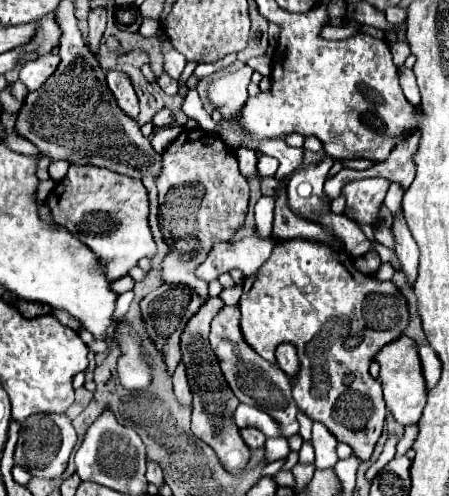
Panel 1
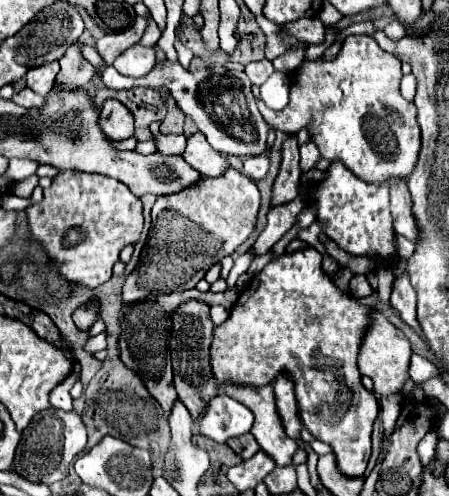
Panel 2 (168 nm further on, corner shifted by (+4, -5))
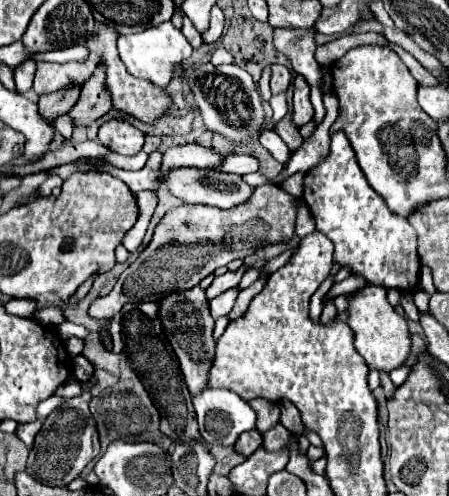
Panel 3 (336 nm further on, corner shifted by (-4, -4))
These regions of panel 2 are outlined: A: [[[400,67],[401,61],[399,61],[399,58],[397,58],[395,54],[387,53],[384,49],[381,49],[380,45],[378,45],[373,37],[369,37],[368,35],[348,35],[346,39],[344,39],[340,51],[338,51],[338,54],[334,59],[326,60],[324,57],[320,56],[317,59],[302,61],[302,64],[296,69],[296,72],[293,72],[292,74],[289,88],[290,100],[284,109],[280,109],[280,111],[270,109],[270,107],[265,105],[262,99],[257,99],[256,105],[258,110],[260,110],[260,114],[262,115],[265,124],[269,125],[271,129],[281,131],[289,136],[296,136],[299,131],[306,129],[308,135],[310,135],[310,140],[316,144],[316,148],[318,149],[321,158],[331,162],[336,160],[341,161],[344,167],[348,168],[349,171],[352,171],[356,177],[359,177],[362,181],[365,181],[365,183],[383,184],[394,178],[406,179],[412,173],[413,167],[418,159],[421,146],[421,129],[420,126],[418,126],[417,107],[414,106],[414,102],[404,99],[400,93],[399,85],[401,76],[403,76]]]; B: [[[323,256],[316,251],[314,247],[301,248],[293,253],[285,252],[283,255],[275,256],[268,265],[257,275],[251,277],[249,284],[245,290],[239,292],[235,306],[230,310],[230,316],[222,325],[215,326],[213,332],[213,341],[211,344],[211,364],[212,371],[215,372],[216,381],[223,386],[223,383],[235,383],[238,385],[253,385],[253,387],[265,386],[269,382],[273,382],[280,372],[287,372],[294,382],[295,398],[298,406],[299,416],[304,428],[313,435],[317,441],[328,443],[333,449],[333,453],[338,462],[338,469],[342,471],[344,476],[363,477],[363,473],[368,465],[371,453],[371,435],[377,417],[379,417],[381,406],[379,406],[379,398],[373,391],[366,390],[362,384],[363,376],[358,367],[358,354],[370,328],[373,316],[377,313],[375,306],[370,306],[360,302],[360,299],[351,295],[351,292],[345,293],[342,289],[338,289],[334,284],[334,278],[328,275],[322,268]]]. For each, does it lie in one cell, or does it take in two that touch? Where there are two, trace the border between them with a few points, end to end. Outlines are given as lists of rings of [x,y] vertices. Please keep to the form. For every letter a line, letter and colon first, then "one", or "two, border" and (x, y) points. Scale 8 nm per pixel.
A: one
B: one

